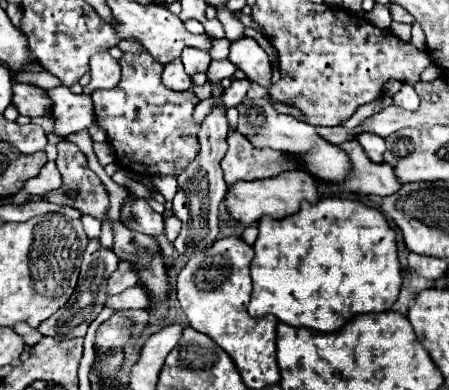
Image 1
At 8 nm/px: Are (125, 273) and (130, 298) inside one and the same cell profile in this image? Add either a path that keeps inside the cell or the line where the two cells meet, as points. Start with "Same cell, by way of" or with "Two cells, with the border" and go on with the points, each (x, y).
Two cells, with the border (108, 295), (122, 293), (125, 289), (140, 282)

